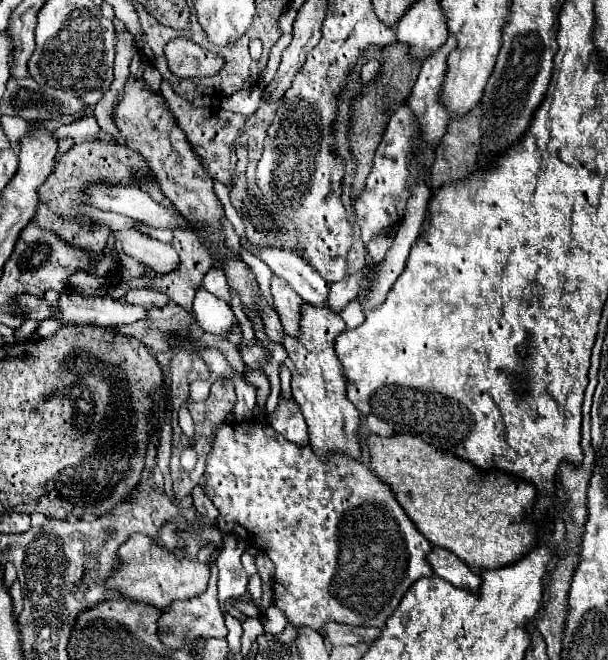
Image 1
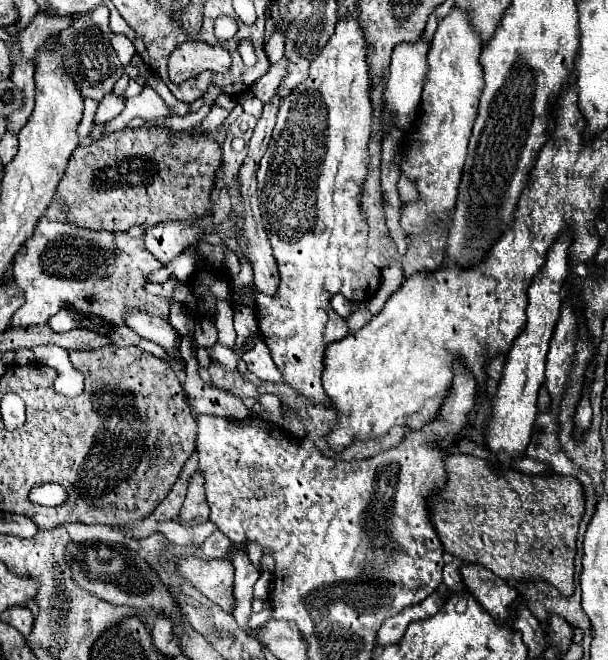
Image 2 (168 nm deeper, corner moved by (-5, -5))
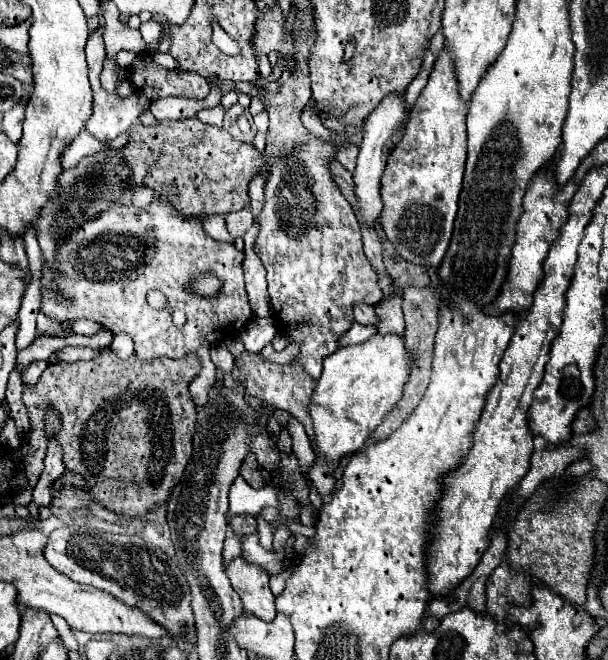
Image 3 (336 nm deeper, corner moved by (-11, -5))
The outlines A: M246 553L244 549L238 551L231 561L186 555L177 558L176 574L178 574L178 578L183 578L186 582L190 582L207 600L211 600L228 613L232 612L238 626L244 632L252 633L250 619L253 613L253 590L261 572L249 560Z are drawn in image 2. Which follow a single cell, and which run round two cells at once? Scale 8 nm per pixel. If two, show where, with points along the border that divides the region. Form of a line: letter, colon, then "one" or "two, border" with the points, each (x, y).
A: two, border (231, 561), (234, 569), (232, 583), (234, 606), (232, 611)

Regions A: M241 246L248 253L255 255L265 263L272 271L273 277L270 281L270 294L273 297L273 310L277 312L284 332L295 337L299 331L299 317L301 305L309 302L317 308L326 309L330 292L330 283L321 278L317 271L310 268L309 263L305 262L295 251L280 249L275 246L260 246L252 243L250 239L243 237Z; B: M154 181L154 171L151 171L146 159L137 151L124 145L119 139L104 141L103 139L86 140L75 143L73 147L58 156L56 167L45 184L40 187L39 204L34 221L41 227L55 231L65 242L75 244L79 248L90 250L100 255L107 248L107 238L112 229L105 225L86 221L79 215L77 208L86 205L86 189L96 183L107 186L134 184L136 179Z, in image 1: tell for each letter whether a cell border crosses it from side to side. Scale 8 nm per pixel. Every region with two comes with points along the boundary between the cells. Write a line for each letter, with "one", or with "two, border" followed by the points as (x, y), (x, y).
A: two, border (273, 274), (280, 276), (303, 302)
B: one

